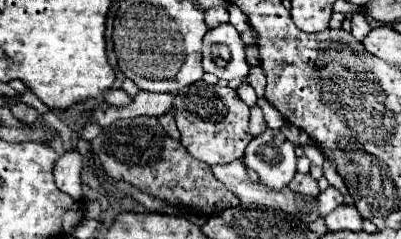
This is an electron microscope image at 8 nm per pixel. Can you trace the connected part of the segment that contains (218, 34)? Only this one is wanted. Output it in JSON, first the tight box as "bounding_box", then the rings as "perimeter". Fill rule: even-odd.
{"bounding_box":[202,22,248,80],"perimeter":[[[226,22],[208,30],[202,46],[202,68],[222,80],[244,78],[248,74],[248,62],[244,56],[244,44],[238,30]]]}

